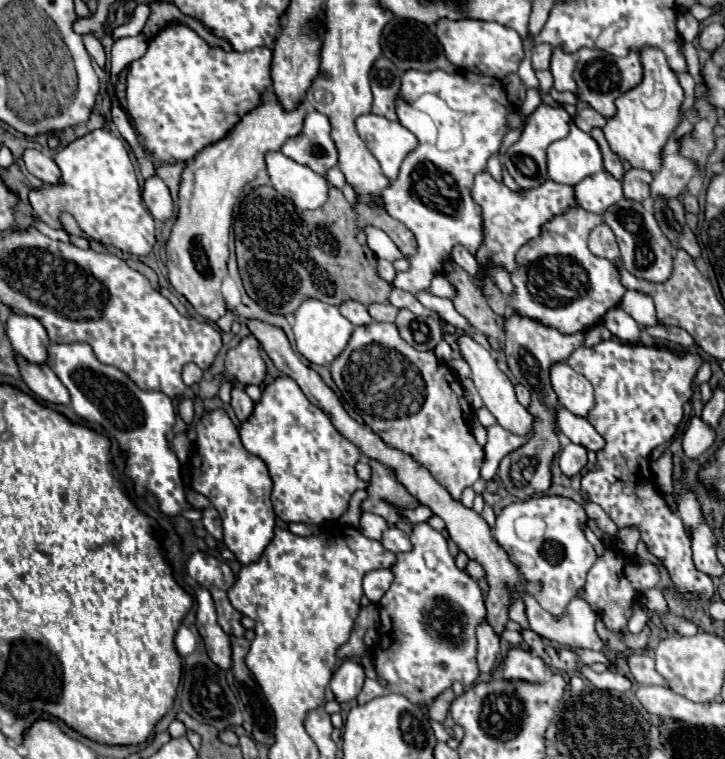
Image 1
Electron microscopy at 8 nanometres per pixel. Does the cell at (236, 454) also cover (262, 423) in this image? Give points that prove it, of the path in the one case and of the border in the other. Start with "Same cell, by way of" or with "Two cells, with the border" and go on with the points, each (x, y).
Two cells, with the border (239, 429), (244, 447), (252, 455), (260, 457), (268, 468), (273, 483), (271, 502), (274, 513), (277, 516)

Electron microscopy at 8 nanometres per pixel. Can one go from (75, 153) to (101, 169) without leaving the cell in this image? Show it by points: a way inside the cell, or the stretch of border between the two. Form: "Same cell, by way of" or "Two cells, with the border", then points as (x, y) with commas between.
Same cell, by way of (88, 161)

